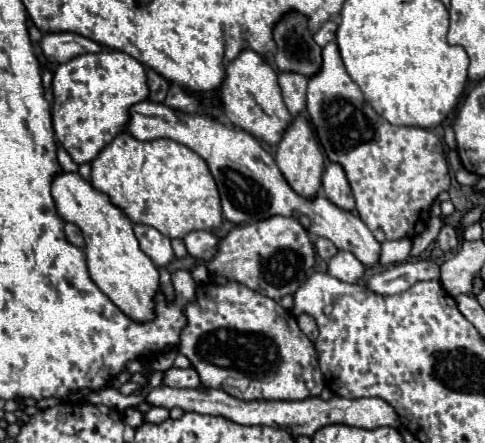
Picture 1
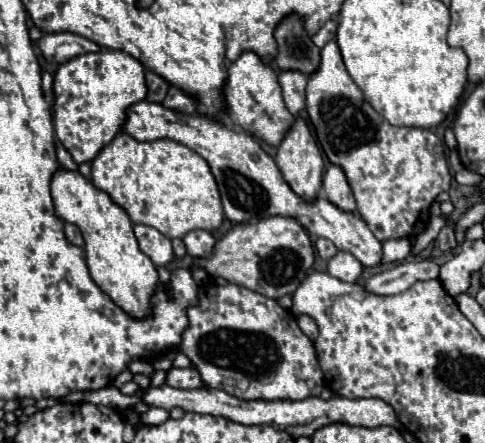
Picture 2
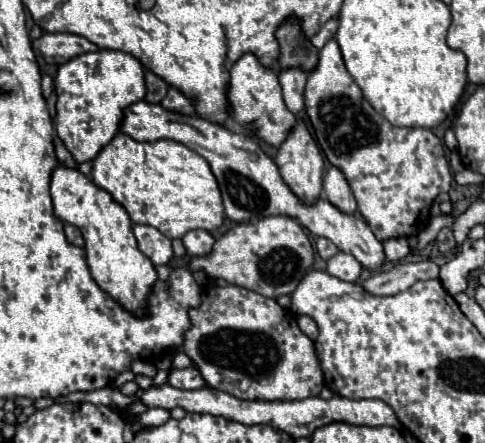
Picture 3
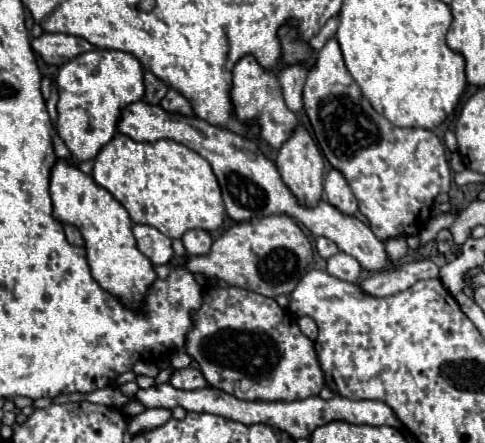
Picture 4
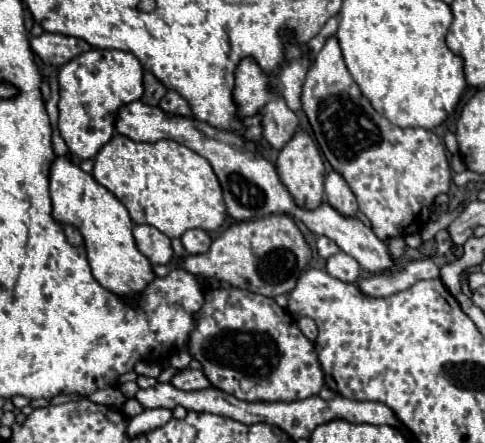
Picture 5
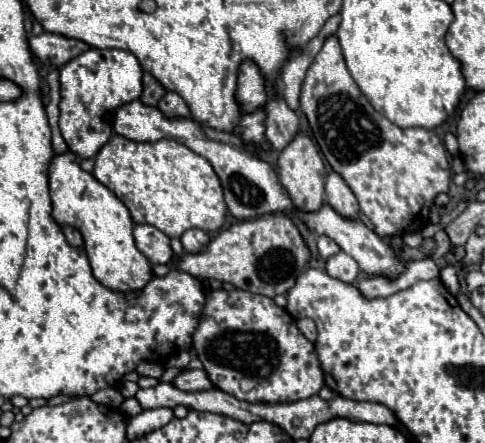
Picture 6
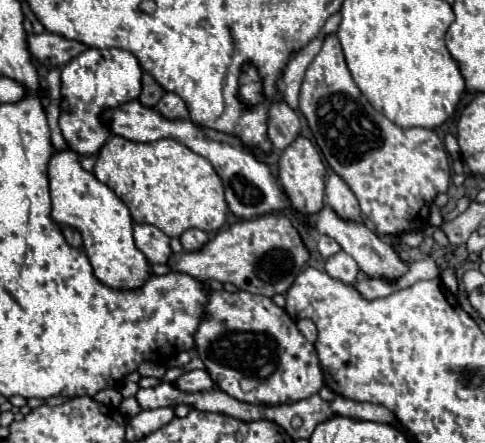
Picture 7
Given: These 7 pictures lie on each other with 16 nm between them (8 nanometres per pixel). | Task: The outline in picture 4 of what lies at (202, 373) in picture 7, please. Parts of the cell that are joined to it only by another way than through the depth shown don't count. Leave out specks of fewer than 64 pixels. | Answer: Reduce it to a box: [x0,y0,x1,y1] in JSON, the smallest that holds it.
[170,368,210,390]

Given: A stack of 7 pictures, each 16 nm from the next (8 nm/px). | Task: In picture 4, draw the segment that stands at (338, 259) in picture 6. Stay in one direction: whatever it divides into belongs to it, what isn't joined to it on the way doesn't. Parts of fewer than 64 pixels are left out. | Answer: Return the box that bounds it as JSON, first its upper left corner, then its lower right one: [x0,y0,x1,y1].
[328,252,360,282]

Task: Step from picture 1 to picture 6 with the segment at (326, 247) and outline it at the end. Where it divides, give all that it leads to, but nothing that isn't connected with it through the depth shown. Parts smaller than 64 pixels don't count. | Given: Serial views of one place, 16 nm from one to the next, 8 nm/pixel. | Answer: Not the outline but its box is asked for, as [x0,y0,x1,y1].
[318,236,340,258]

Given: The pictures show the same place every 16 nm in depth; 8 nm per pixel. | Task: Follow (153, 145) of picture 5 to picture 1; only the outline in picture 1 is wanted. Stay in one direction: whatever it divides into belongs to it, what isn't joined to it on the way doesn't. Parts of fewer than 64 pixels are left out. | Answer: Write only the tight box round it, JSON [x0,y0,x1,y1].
[92,132,222,238]

